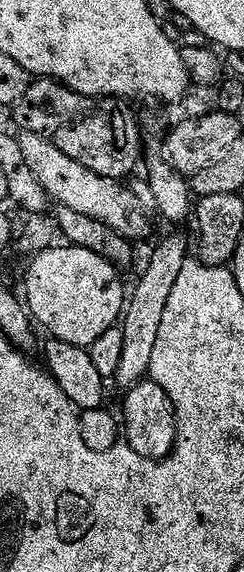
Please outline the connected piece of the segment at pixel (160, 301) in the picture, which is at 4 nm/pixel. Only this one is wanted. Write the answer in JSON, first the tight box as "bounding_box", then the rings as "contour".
{"bounding_box":[114,234,188,390],"contour":[[[174,234],[162,241],[153,252],[146,272],[141,276],[134,292],[131,291],[122,316],[122,333],[124,334],[123,357],[114,377],[122,390],[129,390],[149,375],[152,353],[156,346],[157,335],[163,322],[165,307],[169,295],[176,286],[181,270],[188,263],[188,240],[182,234]]]}

